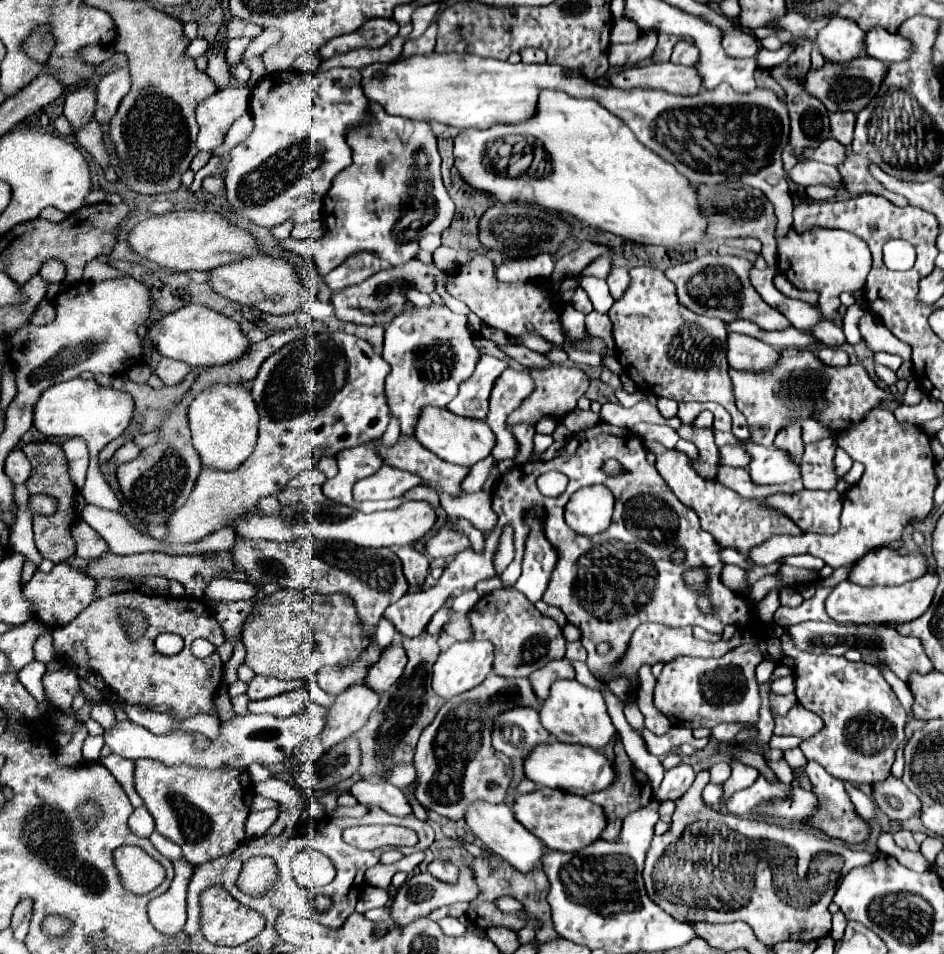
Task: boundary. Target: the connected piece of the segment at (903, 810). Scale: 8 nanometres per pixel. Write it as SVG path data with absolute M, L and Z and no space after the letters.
M887 777L883 783L873 785L873 799L877 807L895 821L907 821L921 815L921 801L913 795L901 779Z

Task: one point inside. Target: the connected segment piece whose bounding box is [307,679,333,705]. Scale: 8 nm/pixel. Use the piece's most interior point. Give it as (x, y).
(319, 696)

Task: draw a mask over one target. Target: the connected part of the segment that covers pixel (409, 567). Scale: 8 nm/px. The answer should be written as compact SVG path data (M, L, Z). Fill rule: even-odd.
M401 547L397 551L397 557L403 563L403 573L409 585L421 587L425 583L425 577L429 575L429 559L423 553L415 551L413 547Z

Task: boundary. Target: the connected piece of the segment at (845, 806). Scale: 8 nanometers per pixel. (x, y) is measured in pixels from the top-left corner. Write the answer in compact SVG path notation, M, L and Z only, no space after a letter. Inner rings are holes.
M808 761L805 771L807 771L809 783L811 783L811 793L817 797L817 803L819 803L817 813L813 817L807 817L805 823L809 823L811 827L827 833L833 839L841 839L841 841L851 843L851 845L865 843L869 839L869 835L871 835L871 825L855 811L855 805L851 803L843 781L831 777L819 763Z

